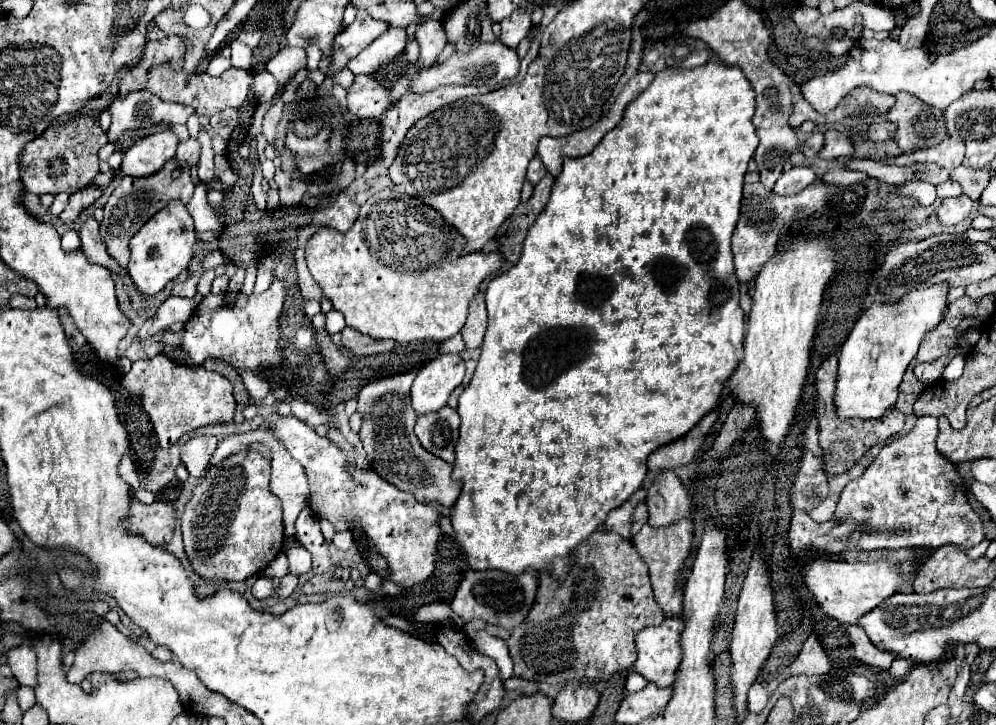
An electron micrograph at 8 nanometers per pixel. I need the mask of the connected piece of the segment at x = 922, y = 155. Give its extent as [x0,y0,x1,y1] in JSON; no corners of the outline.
[886,137,964,171]

